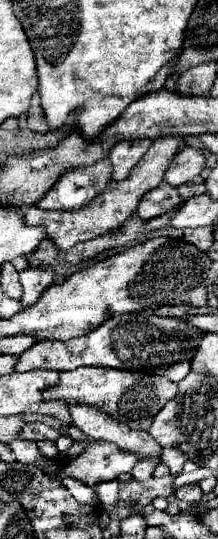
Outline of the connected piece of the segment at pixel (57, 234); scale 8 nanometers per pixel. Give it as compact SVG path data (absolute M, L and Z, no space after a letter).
M165 136L165 138L155 138L151 148L145 152L145 156L139 160L139 164L131 170L129 178L115 182L109 182L109 188L105 192L101 192L97 198L93 198L87 206L79 208L79 210L41 210L37 206L31 206L25 210L25 224L29 226L43 226L47 232L47 238L55 242L55 246L59 250L69 250L73 248L77 242L85 242L85 240L93 240L97 236L103 236L107 232L117 230L131 214L135 214L139 200L143 198L145 192L149 192L151 188L157 188L157 184L163 182L163 174L169 168L169 164L173 162L175 154L181 152L187 146L185 138L181 136Z

